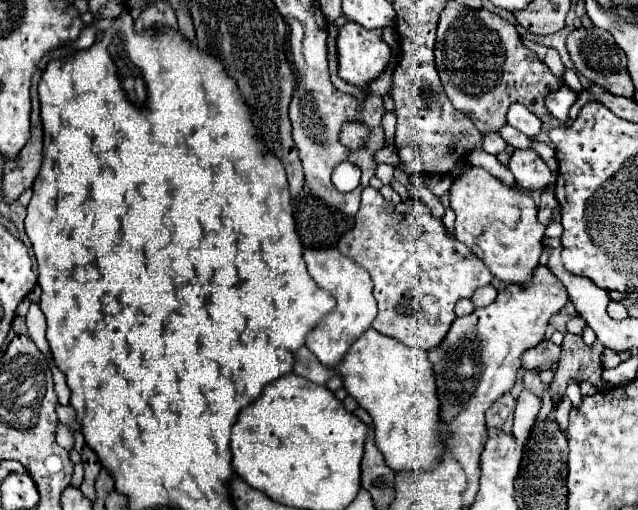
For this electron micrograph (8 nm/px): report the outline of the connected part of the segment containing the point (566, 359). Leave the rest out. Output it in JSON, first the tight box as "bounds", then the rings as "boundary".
{"bounds":[551,333,603,401],"boundary":[[[567,333],[563,347],[561,347],[561,359],[559,367],[555,369],[555,377],[551,381],[551,397],[553,401],[559,401],[559,397],[567,389],[567,381],[589,381],[599,383],[601,381],[601,353],[603,345],[595,341],[593,345],[585,345],[581,335]]]}

